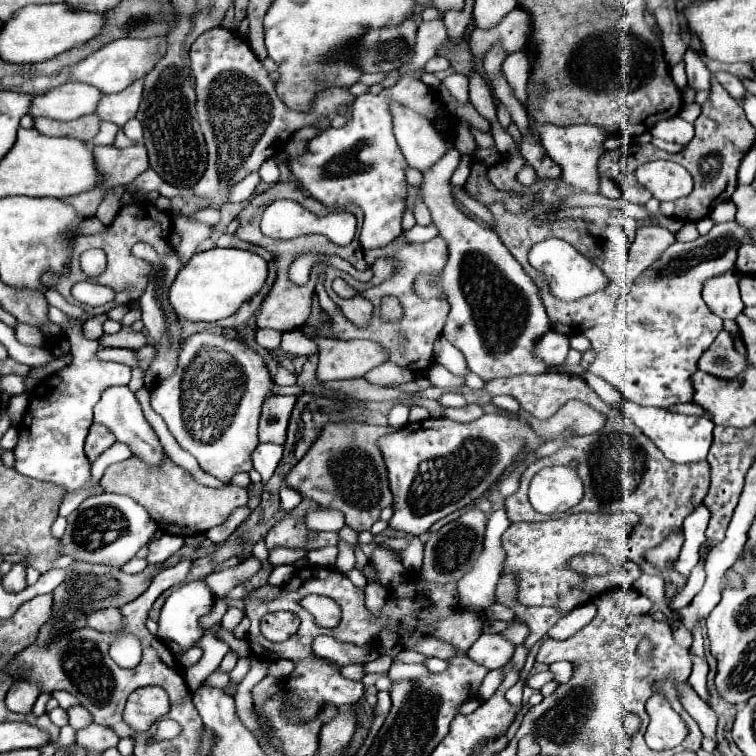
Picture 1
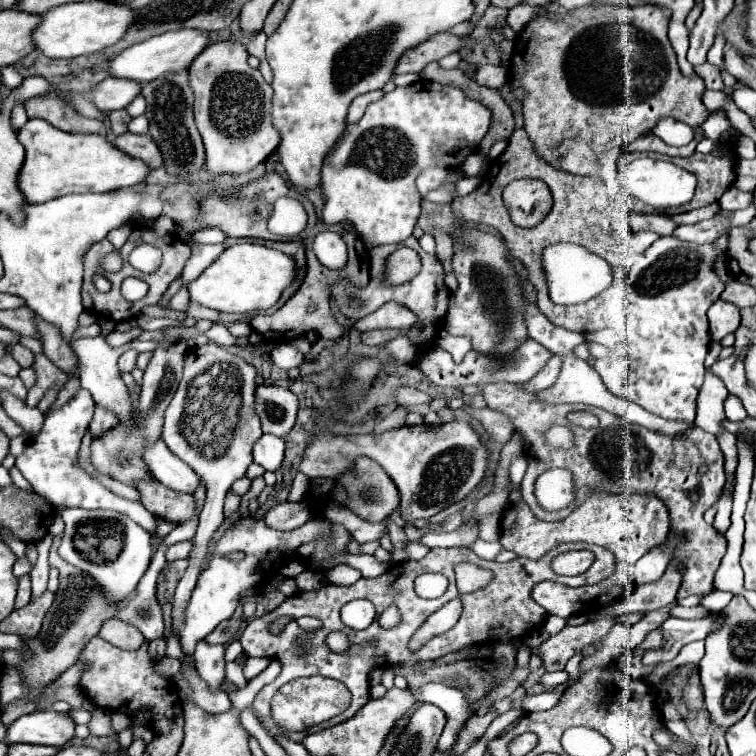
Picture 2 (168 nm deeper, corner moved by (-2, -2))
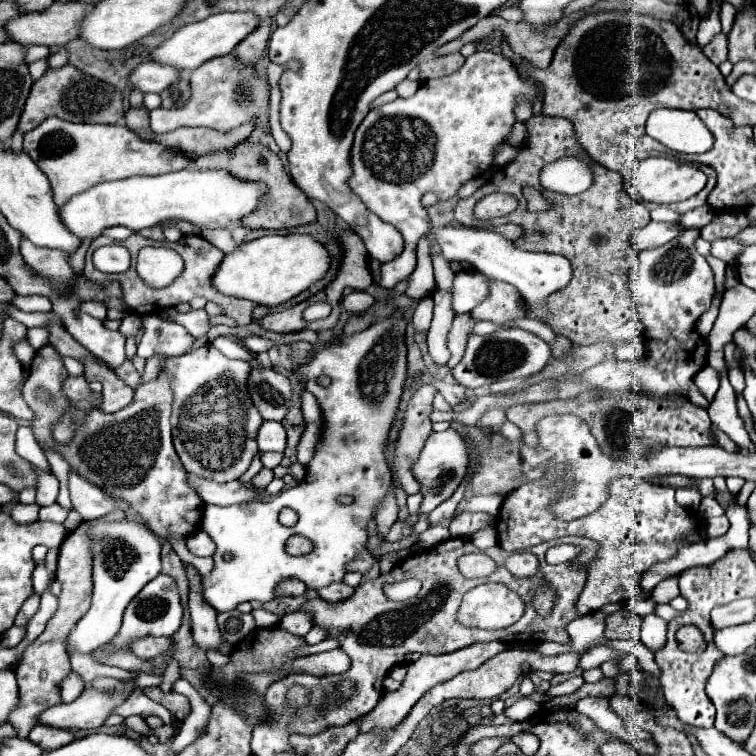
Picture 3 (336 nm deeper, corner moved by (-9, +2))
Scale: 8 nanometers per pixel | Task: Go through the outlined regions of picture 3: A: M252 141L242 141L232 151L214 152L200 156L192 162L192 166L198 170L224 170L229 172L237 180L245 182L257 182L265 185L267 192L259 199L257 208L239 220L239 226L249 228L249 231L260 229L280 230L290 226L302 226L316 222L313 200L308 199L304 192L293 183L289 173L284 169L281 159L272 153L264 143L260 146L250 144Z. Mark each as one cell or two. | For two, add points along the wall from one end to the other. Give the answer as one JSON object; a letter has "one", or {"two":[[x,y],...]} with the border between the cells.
{"A":"one"}

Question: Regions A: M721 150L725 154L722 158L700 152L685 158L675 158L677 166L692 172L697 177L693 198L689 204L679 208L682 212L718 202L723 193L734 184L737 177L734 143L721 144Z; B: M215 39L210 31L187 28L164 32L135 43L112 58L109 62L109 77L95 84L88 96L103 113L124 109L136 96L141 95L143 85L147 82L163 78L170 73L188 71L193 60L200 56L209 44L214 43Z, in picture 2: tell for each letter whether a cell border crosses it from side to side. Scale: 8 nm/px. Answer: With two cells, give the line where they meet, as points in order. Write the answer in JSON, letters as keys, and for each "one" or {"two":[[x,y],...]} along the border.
{"A":"one","B":{"two":[[109,75],[114,75],[117,78],[135,79],[142,85]]}}

